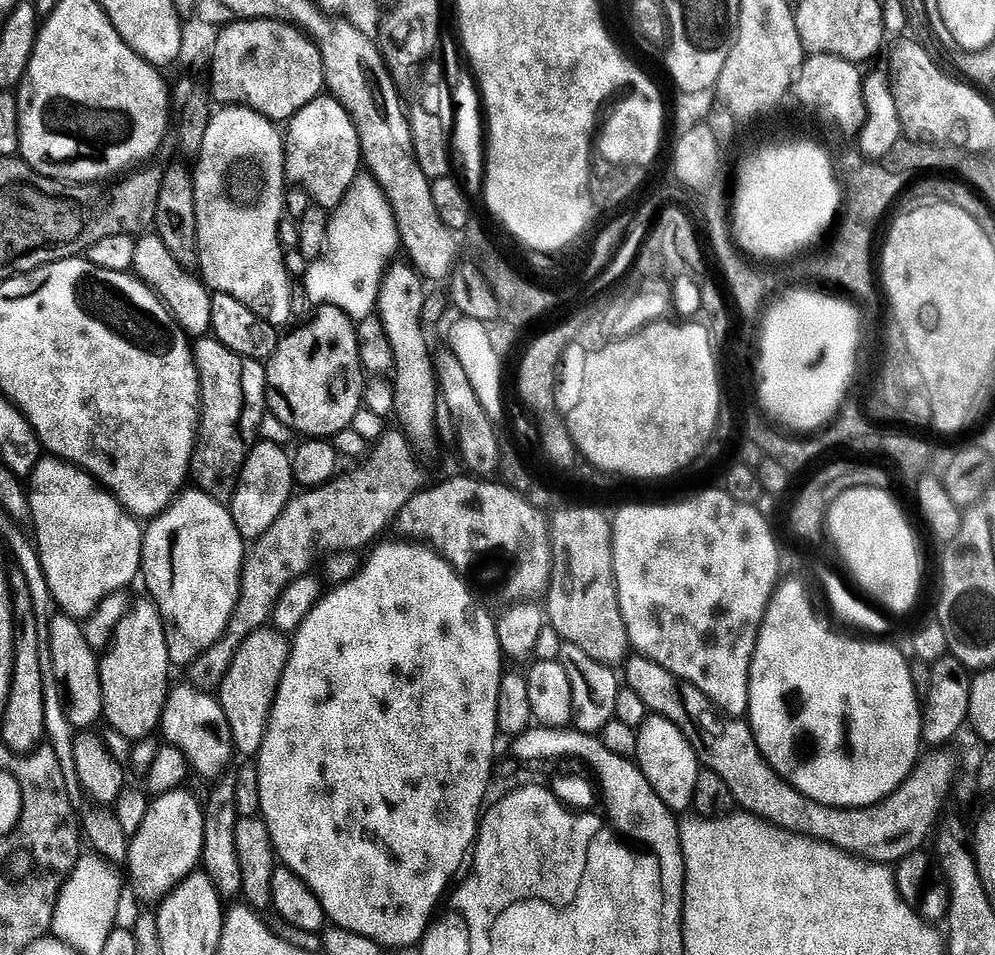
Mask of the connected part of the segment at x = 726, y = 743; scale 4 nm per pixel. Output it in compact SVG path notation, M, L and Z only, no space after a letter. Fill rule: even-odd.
M684 680L680 681L678 730L682 730L690 742L701 765L707 771L718 774L718 778L730 786L730 794L734 794L737 805L747 815L793 832L795 836L808 836L811 840L833 844L835 848L841 848L861 860L870 860L873 864L895 866L911 852L921 851L927 840L929 843L945 811L944 803L948 796L950 800L958 780L955 758L948 750L932 750L912 769L904 785L879 804L871 804L868 808L831 808L819 804L803 796L793 784L787 784L768 765L756 745L751 727L743 719L721 714L708 696L702 694L702 690Z

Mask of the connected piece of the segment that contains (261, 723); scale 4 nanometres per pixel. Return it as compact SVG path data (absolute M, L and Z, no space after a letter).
M265 626L250 634L234 654L220 684L218 699L226 714L228 729L232 731L232 743L237 753L252 757L259 753L268 729L268 718L276 701L280 679L291 652L289 637L272 626Z

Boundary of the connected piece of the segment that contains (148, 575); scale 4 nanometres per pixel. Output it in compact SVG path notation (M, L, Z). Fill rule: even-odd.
M197 488L181 491L162 515L153 517L147 523L140 543L142 578L147 595L156 603L167 625L169 658L173 665L190 666L195 658L222 637L239 598L247 547L229 507Z

